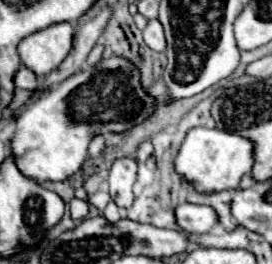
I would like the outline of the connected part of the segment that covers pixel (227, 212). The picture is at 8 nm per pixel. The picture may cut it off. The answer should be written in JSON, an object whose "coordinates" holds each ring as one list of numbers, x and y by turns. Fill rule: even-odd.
{"coordinates":[[187,185,187,189,189,189,187,201,197,203,197,205,213,207,217,217,219,217,219,223,223,225,225,231,233,231,237,227,235,221,233,221,233,215,231,215,231,199,233,199,233,195,229,191,219,191,215,195,199,195,197,191,191,191,189,185]]}

